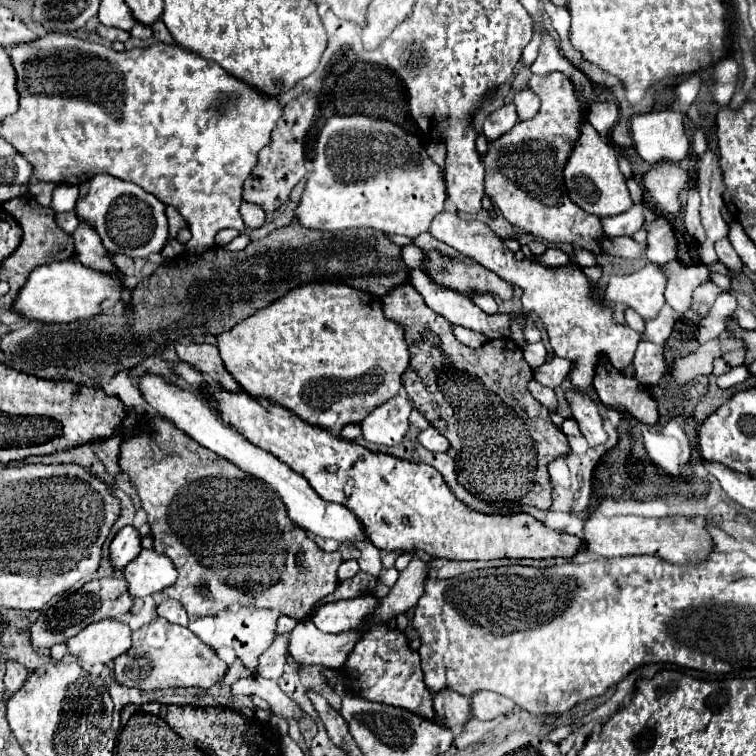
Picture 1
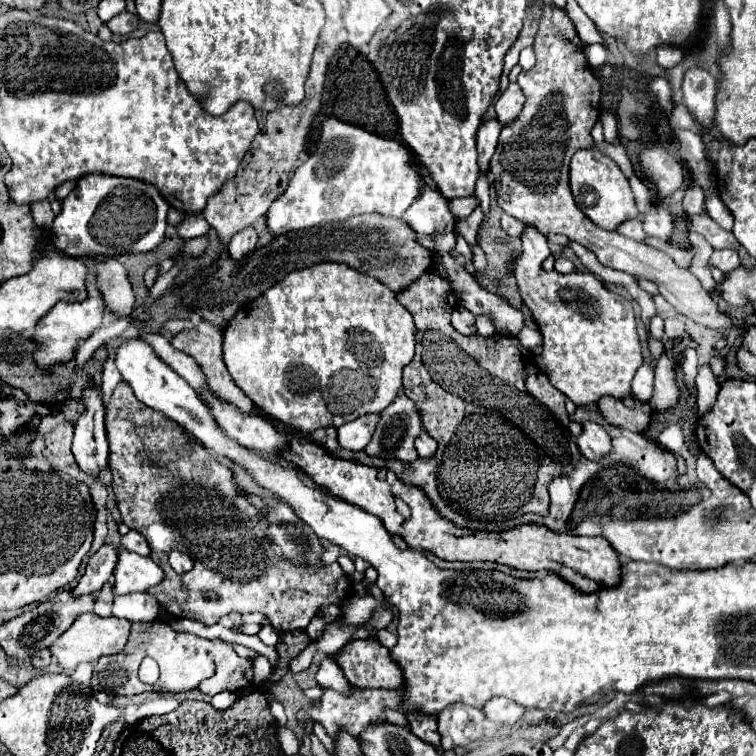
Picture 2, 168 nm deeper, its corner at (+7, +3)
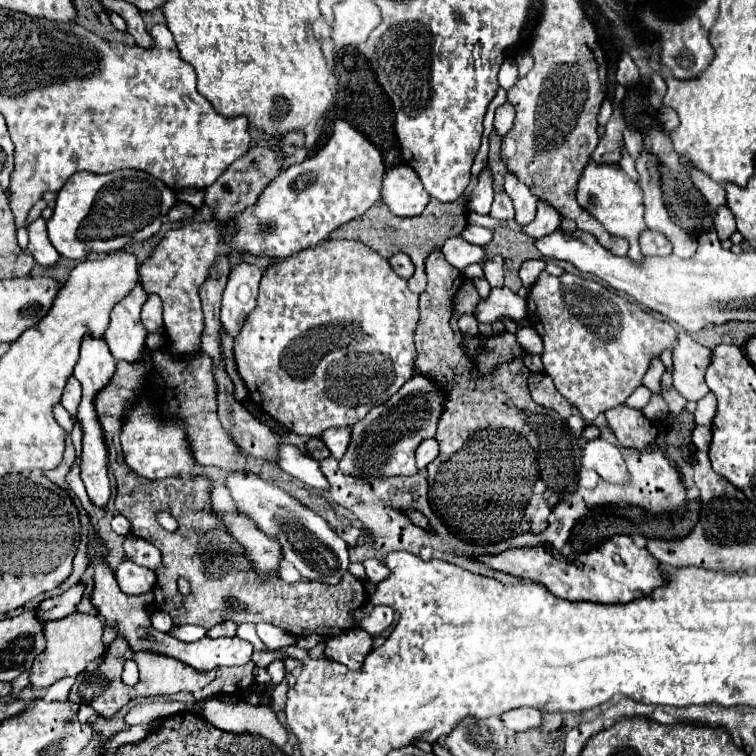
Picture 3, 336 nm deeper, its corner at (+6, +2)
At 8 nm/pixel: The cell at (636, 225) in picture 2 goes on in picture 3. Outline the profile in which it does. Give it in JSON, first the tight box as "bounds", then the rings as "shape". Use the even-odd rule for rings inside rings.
{"bounds":[639,230,673,256],"shape":[[[653,230],[641,232],[639,244],[641,244],[641,252],[645,256],[669,256],[669,254],[673,254],[671,242],[663,234],[653,232]]]}

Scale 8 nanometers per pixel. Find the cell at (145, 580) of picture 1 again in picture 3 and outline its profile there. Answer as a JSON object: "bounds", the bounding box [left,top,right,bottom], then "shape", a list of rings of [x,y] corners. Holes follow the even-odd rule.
{"bounds":[115,558,157,596],"shape":[[[125,558],[117,570],[115,570],[115,578],[119,588],[129,594],[129,596],[139,596],[139,594],[147,594],[155,588],[157,576],[153,570],[137,566],[135,562],[131,562],[129,558]]]}

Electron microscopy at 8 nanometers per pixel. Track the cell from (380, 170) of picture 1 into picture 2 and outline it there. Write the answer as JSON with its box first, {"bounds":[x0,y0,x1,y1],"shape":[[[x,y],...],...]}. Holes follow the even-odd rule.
{"bounds":[266,119,420,235],"shape":[[[326,119],[322,123],[322,135],[320,135],[316,153],[310,155],[308,161],[304,161],[294,171],[286,191],[268,209],[266,213],[268,231],[274,235],[286,235],[296,229],[316,227],[326,221],[342,221],[360,213],[380,213],[386,217],[400,219],[404,211],[410,207],[410,203],[414,203],[414,199],[420,197],[418,177],[410,167],[410,159],[412,159],[410,151],[398,141],[378,137],[374,133],[368,133],[362,127],[356,127],[338,119]]]}

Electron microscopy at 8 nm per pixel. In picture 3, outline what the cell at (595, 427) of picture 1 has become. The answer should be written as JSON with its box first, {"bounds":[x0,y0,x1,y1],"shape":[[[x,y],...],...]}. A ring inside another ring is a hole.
{"bounds":[581,438,627,482],"shape":[[[595,438],[585,444],[581,462],[585,468],[595,470],[599,476],[603,476],[609,482],[623,482],[627,478],[625,462],[619,448],[603,438]]]}

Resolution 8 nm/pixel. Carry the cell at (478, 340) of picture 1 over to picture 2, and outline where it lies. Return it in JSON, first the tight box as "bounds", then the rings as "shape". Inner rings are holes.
{"bounds":[452,307,476,335],"shape":[[[456,307],[454,313],[452,313],[452,327],[462,333],[462,335],[472,335],[476,333],[476,327],[474,327],[474,315],[468,313],[468,309],[464,307]]]}

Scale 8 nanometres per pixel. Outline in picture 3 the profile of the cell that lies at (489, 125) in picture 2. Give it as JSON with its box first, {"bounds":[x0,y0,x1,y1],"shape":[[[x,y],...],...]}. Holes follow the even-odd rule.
{"bounds":[469,166,493,214],"shape":[[[485,166],[479,174],[477,188],[473,190],[473,196],[469,200],[469,210],[477,214],[489,214],[493,202],[493,172]]]}

